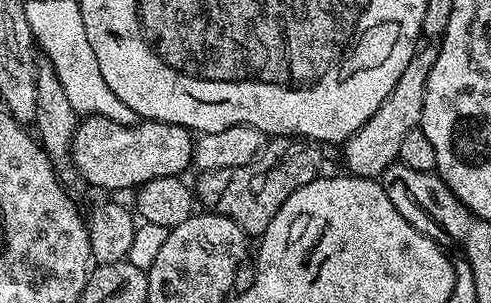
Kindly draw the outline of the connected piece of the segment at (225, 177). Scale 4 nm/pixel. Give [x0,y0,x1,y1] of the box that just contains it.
[193,137,324,236]

